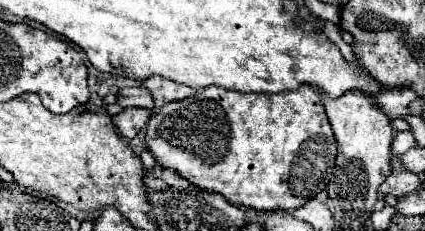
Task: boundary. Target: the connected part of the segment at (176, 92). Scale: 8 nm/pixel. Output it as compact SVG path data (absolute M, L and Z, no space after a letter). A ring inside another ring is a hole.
M153 76L151 80L145 80L143 86L155 96L155 108L161 108L163 104L169 104L169 102L175 102L175 100L189 98L197 92L189 86L181 86L173 80L163 80L159 76Z

